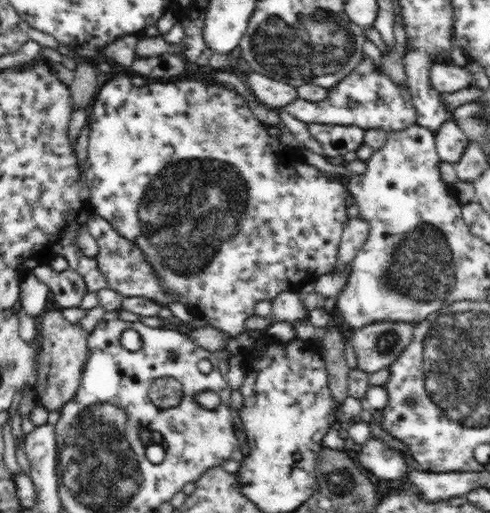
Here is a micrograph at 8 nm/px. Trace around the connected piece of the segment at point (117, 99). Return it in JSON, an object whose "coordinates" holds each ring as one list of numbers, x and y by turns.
{"coordinates":[[116,75,98,89,89,114,89,142,87,164,83,178,89,186,90,204,95,215,107,220,111,227,130,242,137,243,151,267,159,274,164,290,171,290,176,302,184,304,197,316,207,316,210,326,231,337,245,332,245,320,253,316,254,307,260,301,271,303,281,292,300,292,304,282,315,282,318,276,331,273,337,258,343,230,348,224,347,208,353,201,347,186,325,172,309,166,297,150,289,150,281,143,281,137,273,137,253,115,251,108,232,86,209,80,179,77,175,80,155,80,143,86,134,86,130,75]]}

